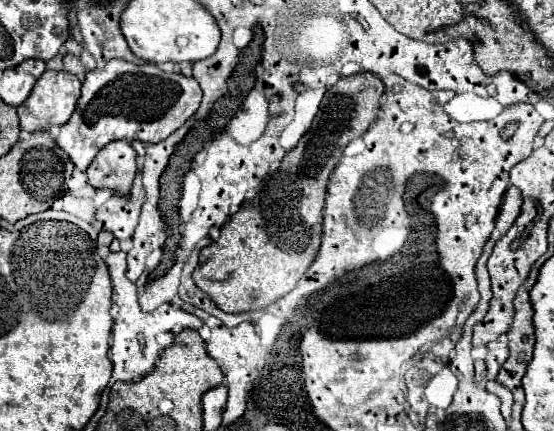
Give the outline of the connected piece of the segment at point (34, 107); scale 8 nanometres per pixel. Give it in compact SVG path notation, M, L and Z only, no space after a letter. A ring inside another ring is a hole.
M45 70L45 74L37 80L37 84L35 84L33 92L29 94L29 98L17 108L21 130L37 132L37 130L49 130L51 126L67 124L73 110L75 110L75 106L77 106L79 90L81 90L81 82L75 74Z

